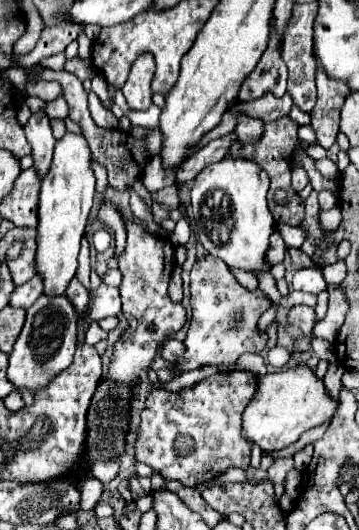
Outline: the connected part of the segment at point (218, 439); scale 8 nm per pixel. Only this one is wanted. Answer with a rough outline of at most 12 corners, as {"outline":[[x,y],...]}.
{"outline":[[258,378],[152,390],[136,460],[196,488],[250,464]]}

